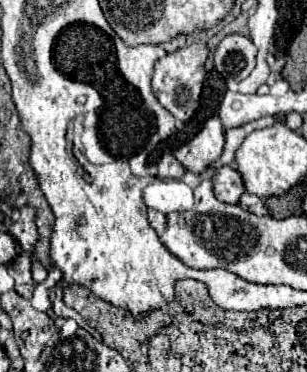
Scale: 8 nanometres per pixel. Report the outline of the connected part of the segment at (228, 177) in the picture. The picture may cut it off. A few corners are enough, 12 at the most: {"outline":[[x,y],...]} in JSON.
{"outline":[[232,167],[214,175],[214,195],[236,205],[246,191],[242,175]]}

